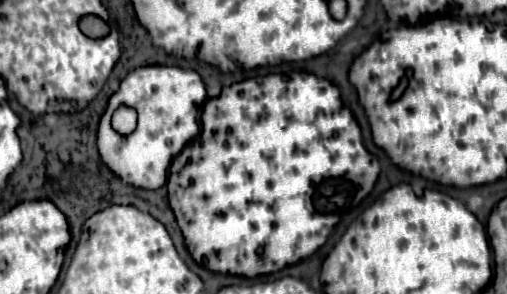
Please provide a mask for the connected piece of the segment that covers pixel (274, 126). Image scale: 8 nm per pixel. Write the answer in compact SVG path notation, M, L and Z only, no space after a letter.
M296 73L292 77L282 75L264 75L256 79L244 79L240 83L234 83L230 87L224 87L222 93L214 99L208 99L208 103L202 109L202 131L198 137L194 137L180 155L174 157L170 165L170 177L168 177L168 203L176 215L176 221L180 225L180 231L184 235L186 247L192 255L192 259L214 273L228 273L228 275L244 275L244 277L258 277L266 273L280 271L288 265L294 265L296 261L310 257L318 247L322 247L332 231L332 227L338 223L340 215L348 211L350 207L358 205L372 189L378 179L380 165L378 161L364 149L360 127L352 113L342 105L340 91L336 85L332 85L326 79L318 79L310 73Z

